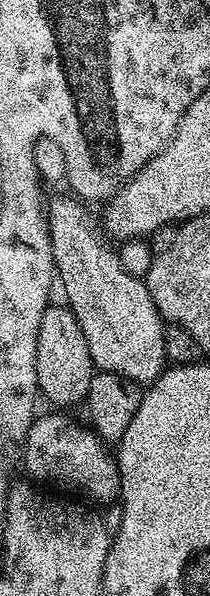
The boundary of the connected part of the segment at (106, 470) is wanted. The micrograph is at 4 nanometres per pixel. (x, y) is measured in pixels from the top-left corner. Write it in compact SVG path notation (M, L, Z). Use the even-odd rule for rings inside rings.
M64 413L45 414L33 419L29 434L24 440L23 451L25 450L25 466L34 474L34 479L42 478L45 482L58 482L61 486L70 486L73 490L78 490L81 494L86 494L89 498L94 498L97 502L113 504L118 501L121 493L121 475L117 469L117 459L112 453L107 451L106 443L102 442L88 425L80 426L77 422L72 422L69 418L64 418Z

